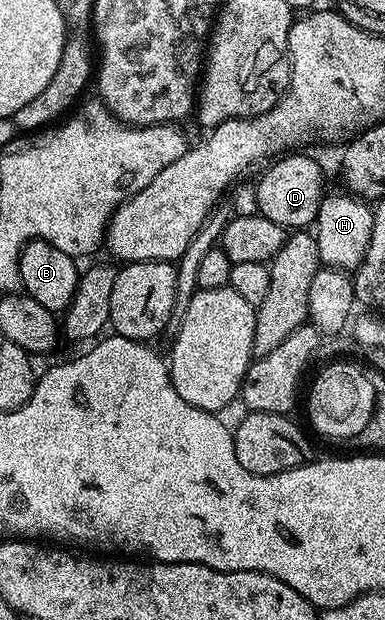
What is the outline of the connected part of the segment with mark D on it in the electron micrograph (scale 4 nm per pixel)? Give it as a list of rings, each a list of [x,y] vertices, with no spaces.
[[[297,152],[278,157],[274,166],[266,165],[265,175],[255,182],[257,213],[262,214],[267,220],[275,220],[275,224],[285,227],[289,232],[297,232],[316,223],[321,200],[327,190],[320,164],[305,154],[293,153]]]

